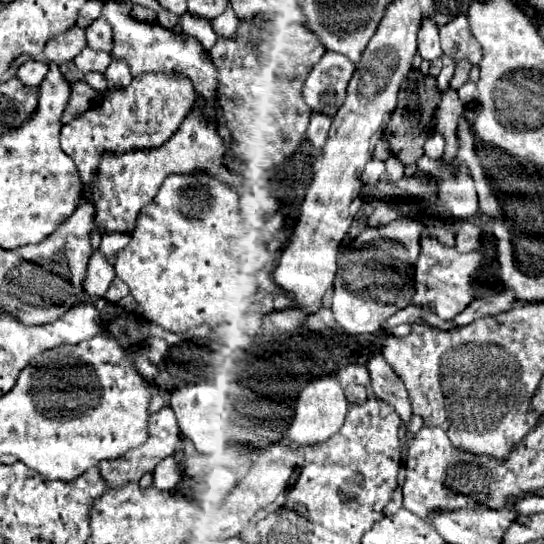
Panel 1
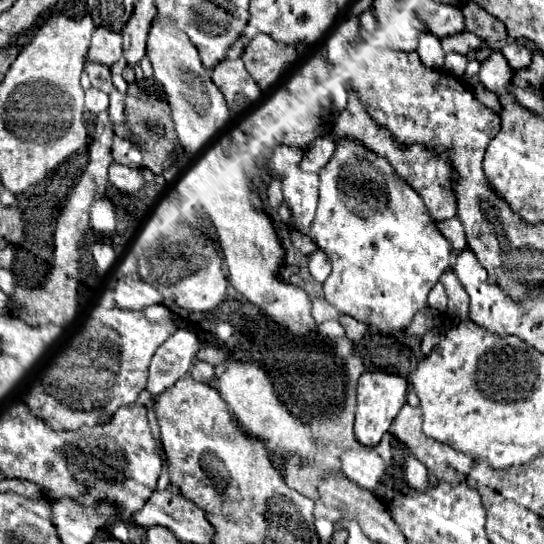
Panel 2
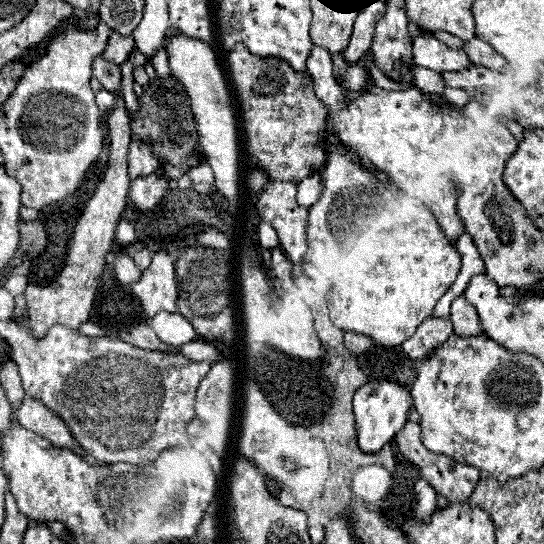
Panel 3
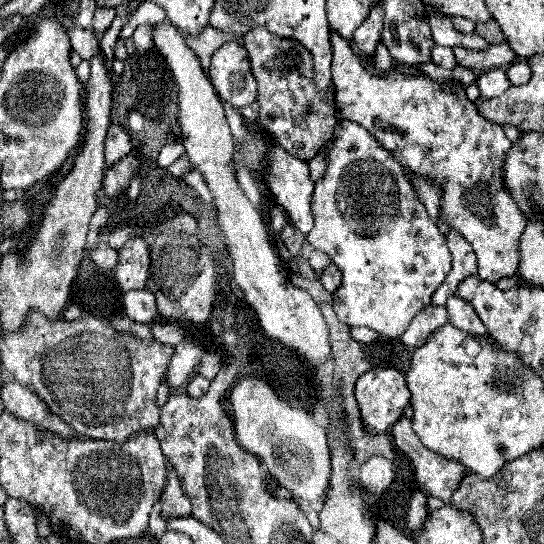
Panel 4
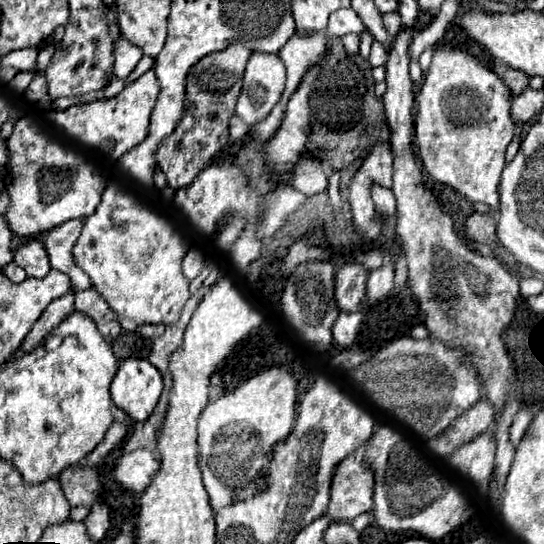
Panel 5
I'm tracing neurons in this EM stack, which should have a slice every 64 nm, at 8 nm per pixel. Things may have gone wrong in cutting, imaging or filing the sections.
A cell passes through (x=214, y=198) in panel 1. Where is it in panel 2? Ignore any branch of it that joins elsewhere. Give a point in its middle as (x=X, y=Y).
(x=385, y=251)

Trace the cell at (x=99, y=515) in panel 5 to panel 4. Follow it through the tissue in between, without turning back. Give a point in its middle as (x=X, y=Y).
(x=418, y=512)

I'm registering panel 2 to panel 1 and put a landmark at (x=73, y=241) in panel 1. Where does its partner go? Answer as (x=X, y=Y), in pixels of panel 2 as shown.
(x=490, y=228)

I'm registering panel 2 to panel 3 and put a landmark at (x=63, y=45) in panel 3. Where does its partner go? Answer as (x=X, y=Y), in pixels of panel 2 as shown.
(x=53, y=38)

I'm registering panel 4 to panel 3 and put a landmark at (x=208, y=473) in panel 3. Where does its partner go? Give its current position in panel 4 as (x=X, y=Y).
(x=161, y=469)

